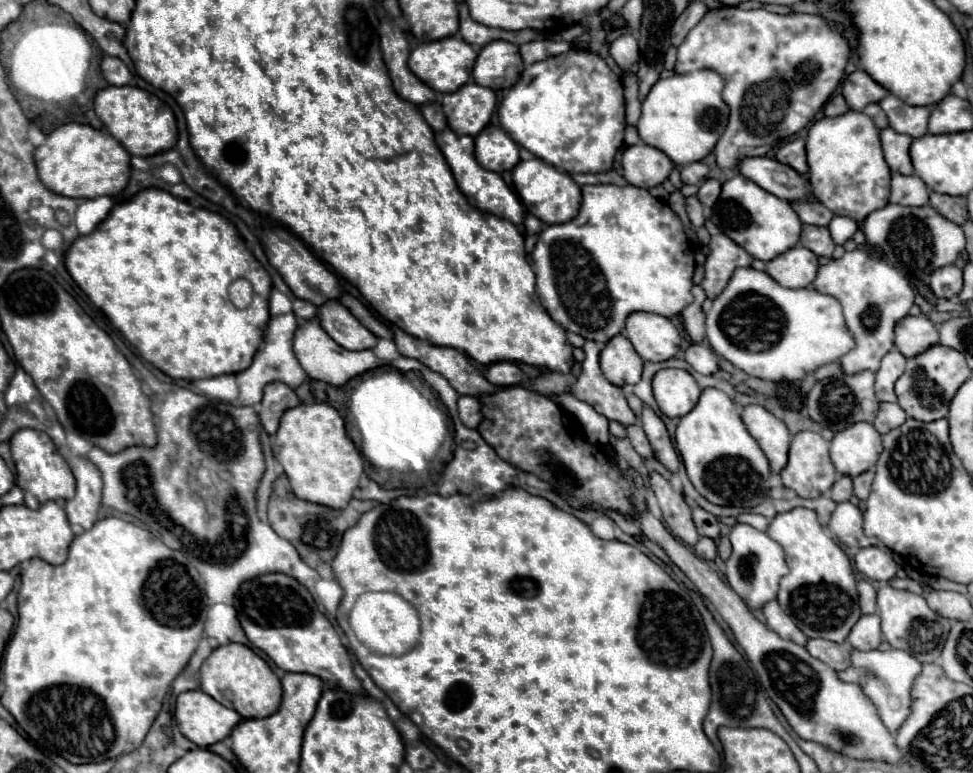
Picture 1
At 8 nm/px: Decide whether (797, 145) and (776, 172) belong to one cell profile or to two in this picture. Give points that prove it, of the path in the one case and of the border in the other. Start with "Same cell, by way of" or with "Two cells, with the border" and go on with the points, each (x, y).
Two cells, with the border (772, 155), (781, 164), (790, 166), (793, 170), (796, 170), (796, 173), (807, 179)

